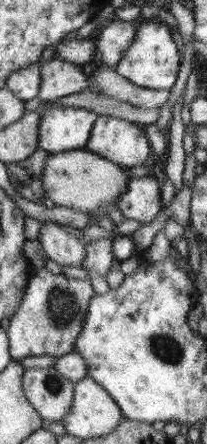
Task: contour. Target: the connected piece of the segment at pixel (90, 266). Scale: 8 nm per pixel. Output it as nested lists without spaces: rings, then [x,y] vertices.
[[[101,238],[100,240],[88,241],[85,244],[87,251],[85,262],[82,268],[88,270],[88,278],[91,282],[93,290],[97,294],[105,294],[109,292],[109,285],[105,280],[105,275],[110,271],[115,258],[114,250],[112,250],[113,240]]]

